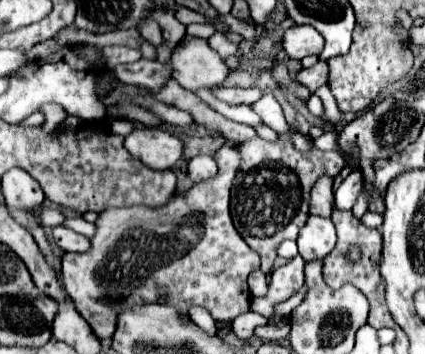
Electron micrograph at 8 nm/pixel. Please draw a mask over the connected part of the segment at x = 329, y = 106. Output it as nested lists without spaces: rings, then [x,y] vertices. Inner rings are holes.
[[[322,87],[322,89],[318,91],[318,95],[320,95],[322,103],[324,103],[324,115],[328,117],[328,123],[330,123],[332,127],[336,127],[338,121],[340,121],[340,109],[336,107],[336,101],[334,101],[330,89],[328,89],[328,87]]]

